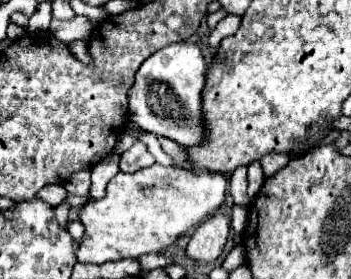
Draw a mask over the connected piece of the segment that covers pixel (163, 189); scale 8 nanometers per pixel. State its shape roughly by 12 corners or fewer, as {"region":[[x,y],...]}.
{"region":[[152,165],[86,203],[80,263],[164,253],[228,177]]}

